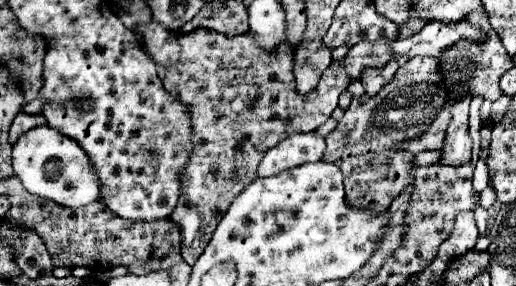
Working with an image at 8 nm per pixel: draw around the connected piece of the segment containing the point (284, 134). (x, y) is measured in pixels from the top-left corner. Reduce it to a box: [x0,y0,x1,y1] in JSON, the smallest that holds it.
[158,20,482,266]

